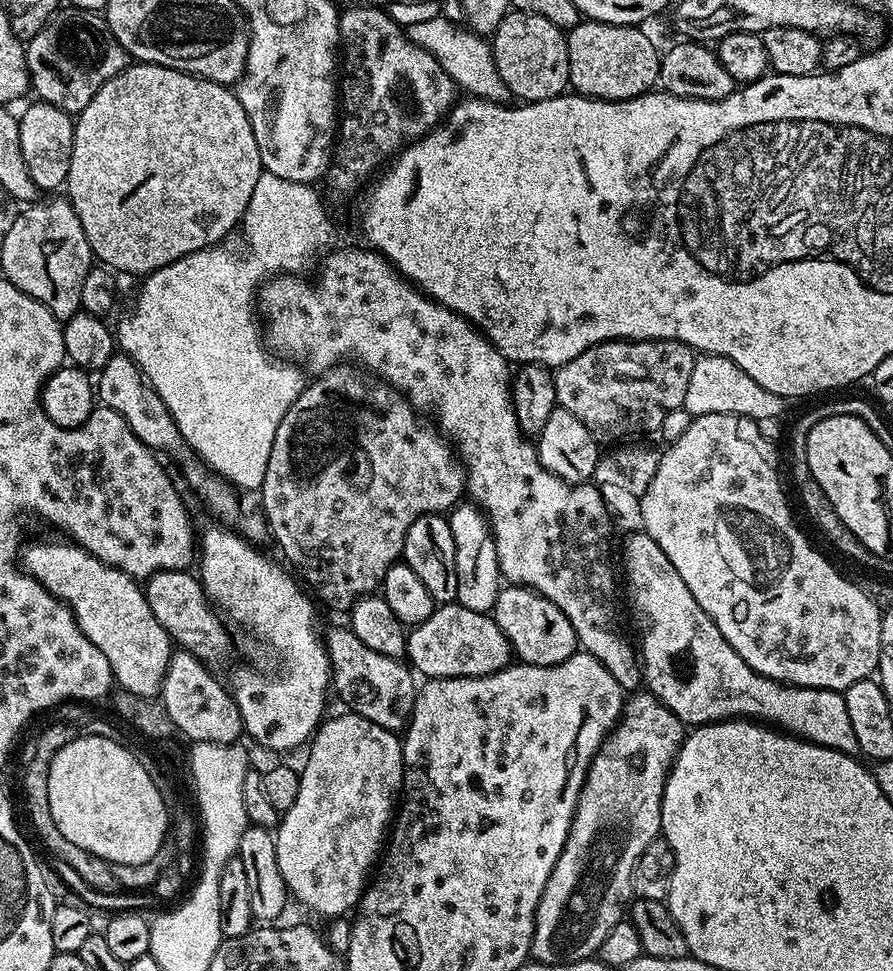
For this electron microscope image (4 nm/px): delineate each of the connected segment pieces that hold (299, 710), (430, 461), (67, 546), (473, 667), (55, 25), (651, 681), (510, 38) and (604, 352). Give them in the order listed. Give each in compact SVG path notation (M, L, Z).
M215 527L216 528L206 529L204 533L201 531L198 536L198 565L200 564L198 579L201 586L204 587L204 593L208 596L209 601L211 601L229 621L232 619L233 622L256 643L256 652L260 655L260 660L254 661L252 668L238 669L232 676L232 684L230 683L232 697L236 700L236 705L240 711L240 717L244 723L244 732L247 733L247 735L252 735L262 747L269 748L272 752L288 752L291 748L300 747L300 749L303 749L305 745L311 741L316 729L320 727L322 721L325 719L326 711L324 712L324 707L328 704L328 692L330 696L330 685L332 683L332 664L328 660L328 651L324 649L324 637L321 629L316 629L317 605L314 603L313 597L302 587L301 581L297 579L279 559L277 559L278 561L271 560L266 553L259 552L259 550L256 549L259 547L257 547L253 541L245 540L239 532L233 530L231 527Z
M337 366L328 369L327 372L319 373L313 379L316 381L313 384L311 381L305 387L304 393L297 398L294 406L290 406L290 410L286 410L282 422L278 422L278 434L274 434L270 462L266 462L266 478L258 490L258 496L264 503L262 515L268 521L271 539L273 541L276 539L277 546L284 551L283 559L295 569L299 579L311 589L315 599L321 605L324 603L329 604L332 608L348 610L357 600L375 593L383 585L386 570L390 570L390 566L401 559L406 530L410 530L410 526L419 516L444 514L461 503L466 492L466 473L463 463L454 455L449 441L435 427L432 429L427 428L424 424L419 424L416 421L417 409L413 408L401 393L383 382L377 383L377 388L371 388L370 385L364 384L362 377L356 376L355 367L352 367L353 369L344 367L348 366Z
M64 538L56 539L60 540L25 543L18 556L24 571L68 606L82 634L106 654L113 681L123 691L159 697L174 645L162 622L154 618L154 610L150 610L143 587L122 570L94 558L85 548Z
M441 604L426 618L426 622L415 625L407 633L408 651L406 660L421 677L434 680L459 680L461 676L489 676L498 670L507 668L514 653L506 634L497 626L495 619L487 612L466 610L466 606L457 604Z
M71 6L61 7L51 16L34 34L32 40L27 41L26 51L28 53L28 79L31 91L37 92L39 99L46 104L58 106L61 110L69 114L78 114L98 94L100 87L110 78L114 78L118 73L127 68L130 63L128 51L114 38L114 34L108 29L108 21L99 12L87 12L81 8Z
M641 530L633 532L624 544L624 572L628 575L628 584L632 587L632 604L644 623L644 637L638 643L638 659L642 669L642 684L654 698L658 698L668 707L685 726L716 724L720 720L743 718L757 722L767 722L785 733L791 734L809 744L821 744L823 748L845 752L847 756L859 753L858 738L854 738L854 726L850 726L850 714L846 714L846 702L843 692L826 690L825 688L803 688L797 684L782 684L771 680L753 670L722 638L718 626L698 606L694 594L690 594L690 586L682 582L678 570L670 563L670 558Z
M510 10L491 33L490 43L498 76L506 82L509 93L517 96L517 101L549 100L569 87L568 37L565 29L554 26L554 22L546 22L538 14Z
M613 340L595 344L555 371L557 405L574 414L600 444L616 444L638 434L657 433L670 412L683 407L695 351L677 340Z

